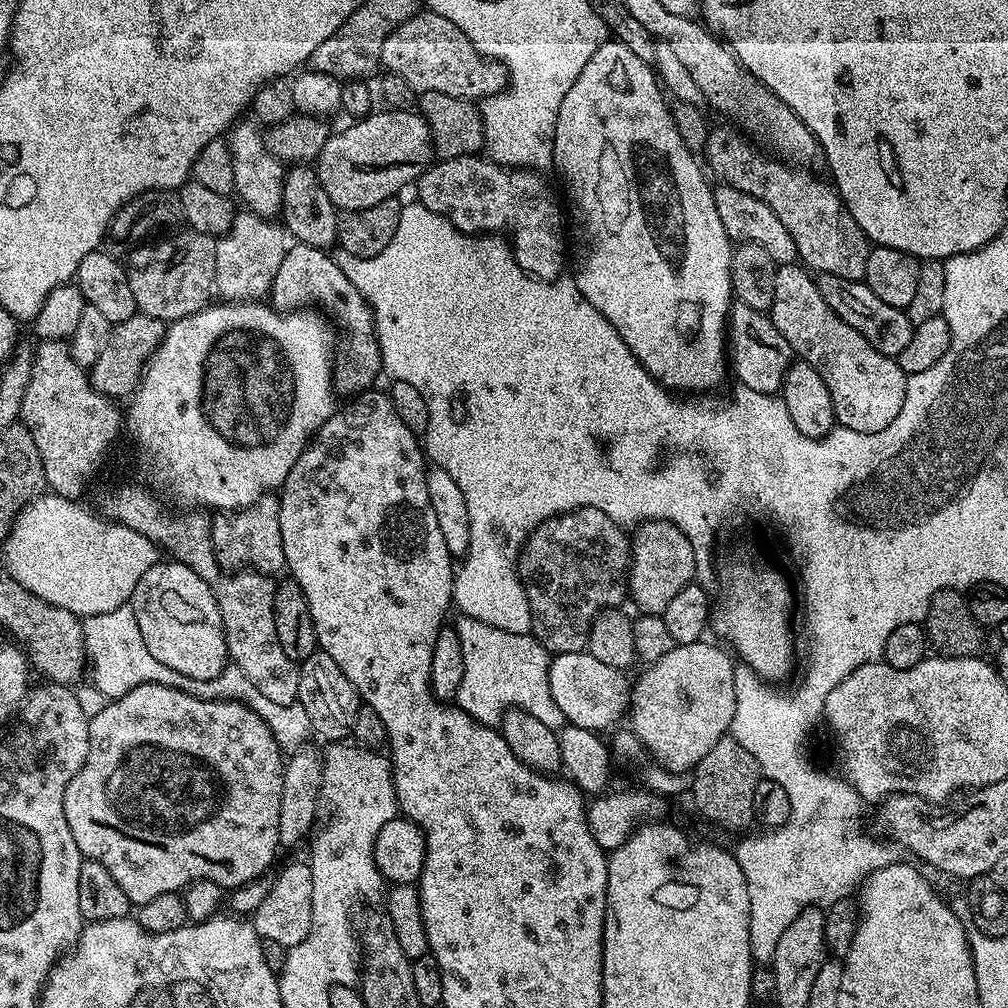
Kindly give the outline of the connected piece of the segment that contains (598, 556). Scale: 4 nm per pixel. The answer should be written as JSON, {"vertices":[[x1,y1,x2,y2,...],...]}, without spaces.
{"vertices":[[575,508,573,512,563,512,561,516,551,516,549,520,543,520,536,531,529,535,524,541,518,557,518,571,520,579,524,581,524,589,528,595,530,602,530,614,532,615,532,631,531,635,536,637,537,642,541,644,549,652,561,656,562,654,570,654,571,652,582,652,587,649,588,635,590,634,590,626,594,622,594,618,599,612,606,608,620,608,623,600,629,599,627,571,630,567,632,558,632,546,630,536,621,525,615,524,609,516,602,514,602,510,594,510,593,508]]}

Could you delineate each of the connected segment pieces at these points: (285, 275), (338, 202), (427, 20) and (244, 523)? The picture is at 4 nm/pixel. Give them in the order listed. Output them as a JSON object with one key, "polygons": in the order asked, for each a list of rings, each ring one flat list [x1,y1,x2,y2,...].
{"polygons":[[[296,242,289,247,288,252,282,258,282,264,278,266,278,274,274,274,274,282,272,283,272,291,270,293,270,304,271,307,281,311,281,312,291,312,293,310,304,310,307,309,309,306,316,306,312,304,321,304,324,309,322,309,323,315,327,317,329,321,335,327,340,327,340,332,344,337,341,340,338,340,338,351,335,353,334,356,334,384,337,389,340,388,344,392,352,392,348,394,359,394,365,390,371,389,373,387,372,384,376,380,376,375,381,375,382,372,382,365,380,363,380,347,378,346,378,342,376,341,376,323,374,322,374,318,372,317,372,307,368,304,368,300,364,295,361,294,360,291,356,289,354,286,354,282,350,282,350,278,346,278,346,274,342,274,342,270,336,265,335,259,331,255,329,255,325,249,322,248,315,248,314,246,306,246,305,244]],[[373,111,352,122,341,132,333,131,322,154,314,161,322,190,338,210,366,210,378,202,399,197,404,187,415,185,416,179,433,163,430,126,419,111]],[[431,10,417,12,382,42,380,62,387,71,401,75,418,94,437,92,479,102,486,96,498,95,509,85,503,64,482,55,450,18]],[[269,494,258,498,249,508,237,508,234,512,220,512,211,517,212,545,216,560,225,570,251,570,265,574,284,572,282,550,282,526,278,526,279,499]]]}

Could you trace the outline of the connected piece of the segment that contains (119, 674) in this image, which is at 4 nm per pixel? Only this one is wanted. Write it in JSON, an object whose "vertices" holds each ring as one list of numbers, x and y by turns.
{"vertices":[[130,604,111,611,110,614,100,614,87,617,85,621,85,645,89,657,94,660,96,668,90,672,91,683,102,690,110,700,122,697,134,686,144,684,170,685,172,689,182,690,200,700,233,699,248,705,263,721,266,722,274,734,281,751,293,752,305,747,313,735,310,718,299,701,290,706,281,706,270,698,259,693,254,682,246,677,241,668,234,663,228,663,214,677,210,679,194,679,189,675,172,670,154,658,154,654,147,649,143,641,142,632,138,627,138,620,134,617,134,610]]}

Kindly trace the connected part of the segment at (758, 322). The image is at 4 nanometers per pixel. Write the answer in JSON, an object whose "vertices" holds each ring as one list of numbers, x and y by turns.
{"vertices":[[739,302,733,303,730,313,730,364,736,367,736,376,743,387,754,390,763,396,775,396,783,389,784,375,789,364,794,359,792,347,778,334,778,330,772,324,771,315,754,310,750,306]]}

